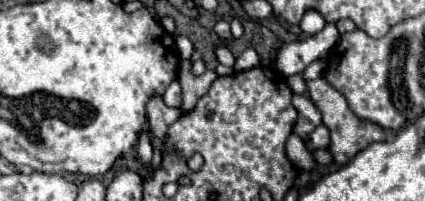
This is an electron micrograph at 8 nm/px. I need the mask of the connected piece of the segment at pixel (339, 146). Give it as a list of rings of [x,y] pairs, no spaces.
[[[317,78],[317,80],[311,80],[307,82],[307,90],[309,90],[309,96],[313,100],[313,104],[321,110],[323,114],[323,124],[329,128],[331,132],[331,144],[329,144],[329,152],[333,154],[333,160],[335,164],[347,164],[349,160],[355,158],[357,152],[361,152],[363,148],[367,148],[369,144],[373,142],[383,142],[385,140],[385,132],[379,124],[375,122],[369,122],[369,120],[363,120],[359,116],[355,116],[351,112],[351,108],[347,106],[347,100],[343,98],[343,94],[339,90],[335,90],[331,84],[327,84],[325,78]]]

